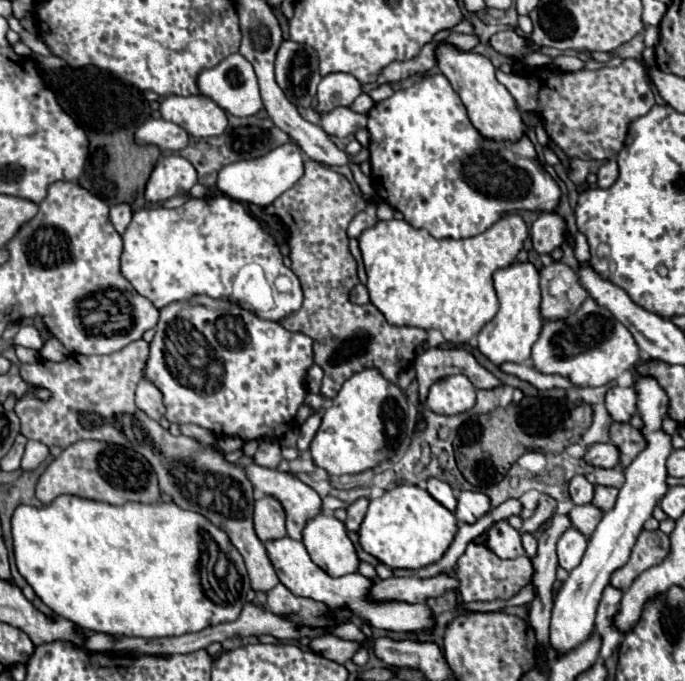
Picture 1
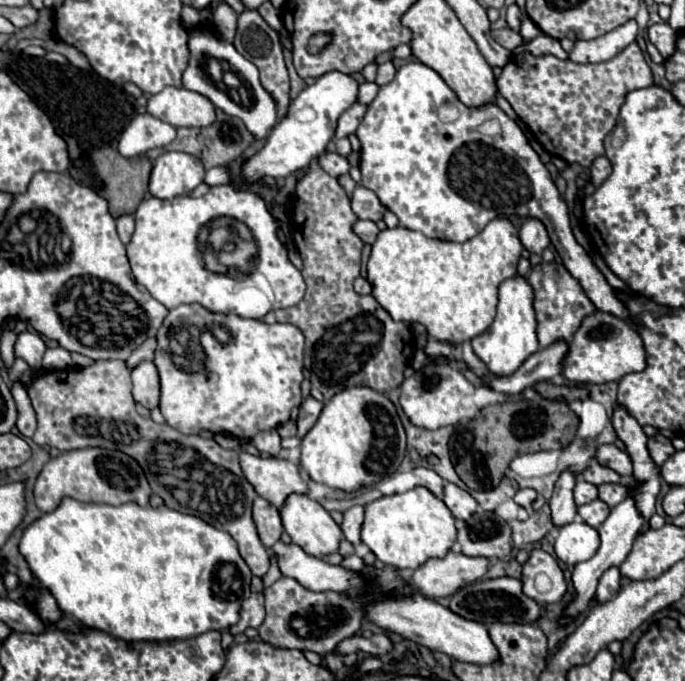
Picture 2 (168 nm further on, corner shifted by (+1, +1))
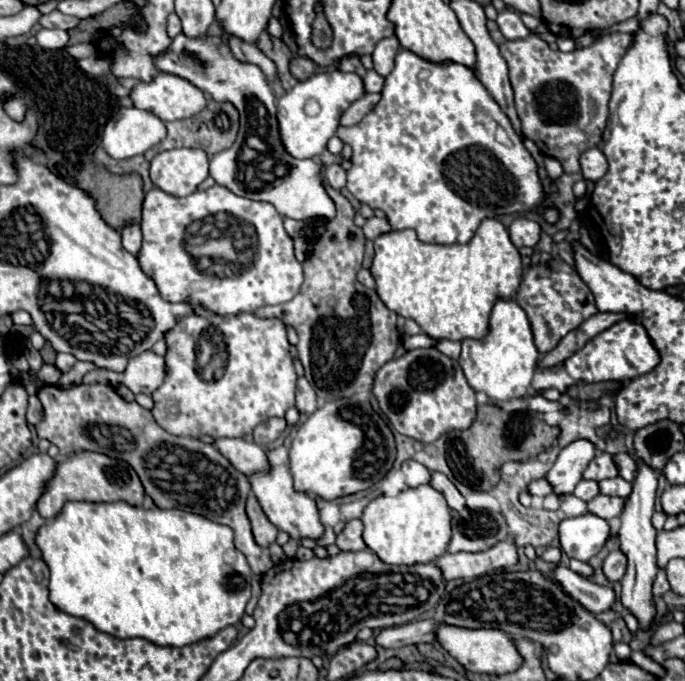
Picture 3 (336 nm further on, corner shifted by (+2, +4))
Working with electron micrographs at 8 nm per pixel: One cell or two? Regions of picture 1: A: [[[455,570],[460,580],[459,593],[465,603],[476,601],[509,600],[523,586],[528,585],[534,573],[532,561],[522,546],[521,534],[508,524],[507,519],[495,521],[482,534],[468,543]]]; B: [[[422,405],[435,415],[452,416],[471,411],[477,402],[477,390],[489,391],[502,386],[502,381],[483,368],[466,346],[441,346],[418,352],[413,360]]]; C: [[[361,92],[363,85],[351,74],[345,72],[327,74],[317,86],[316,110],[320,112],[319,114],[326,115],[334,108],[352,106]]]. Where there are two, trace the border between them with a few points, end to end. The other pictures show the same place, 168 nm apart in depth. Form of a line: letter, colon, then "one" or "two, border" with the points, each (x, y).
A: two, border (473, 541), (485, 545), (502, 559), (525, 555)
B: two, border (477, 389), (461, 373), (445, 375), (437, 379), (426, 390), (426, 395), (422, 402)
C: one

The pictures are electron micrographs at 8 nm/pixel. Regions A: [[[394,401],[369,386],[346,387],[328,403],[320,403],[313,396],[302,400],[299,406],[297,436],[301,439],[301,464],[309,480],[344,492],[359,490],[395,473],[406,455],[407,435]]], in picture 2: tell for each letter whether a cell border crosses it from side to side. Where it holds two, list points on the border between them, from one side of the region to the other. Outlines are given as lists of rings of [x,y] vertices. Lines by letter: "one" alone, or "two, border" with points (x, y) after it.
A: two, border (324, 404), (312, 426), (300, 438)

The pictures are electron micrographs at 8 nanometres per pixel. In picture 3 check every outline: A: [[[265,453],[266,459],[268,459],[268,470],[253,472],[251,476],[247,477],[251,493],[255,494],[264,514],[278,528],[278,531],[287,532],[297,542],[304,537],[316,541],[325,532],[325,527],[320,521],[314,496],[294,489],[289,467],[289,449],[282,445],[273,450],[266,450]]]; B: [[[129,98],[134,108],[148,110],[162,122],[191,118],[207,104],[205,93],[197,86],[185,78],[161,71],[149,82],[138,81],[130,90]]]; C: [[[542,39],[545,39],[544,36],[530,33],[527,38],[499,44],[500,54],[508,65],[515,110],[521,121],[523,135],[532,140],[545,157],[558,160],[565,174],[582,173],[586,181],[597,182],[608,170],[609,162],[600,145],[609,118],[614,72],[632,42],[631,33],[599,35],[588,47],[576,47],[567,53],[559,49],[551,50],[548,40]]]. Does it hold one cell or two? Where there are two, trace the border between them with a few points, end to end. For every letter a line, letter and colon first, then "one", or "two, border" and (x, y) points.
A: one
B: one
C: two, border (599, 146), (590, 147), (579, 156), (578, 161), (581, 172)

